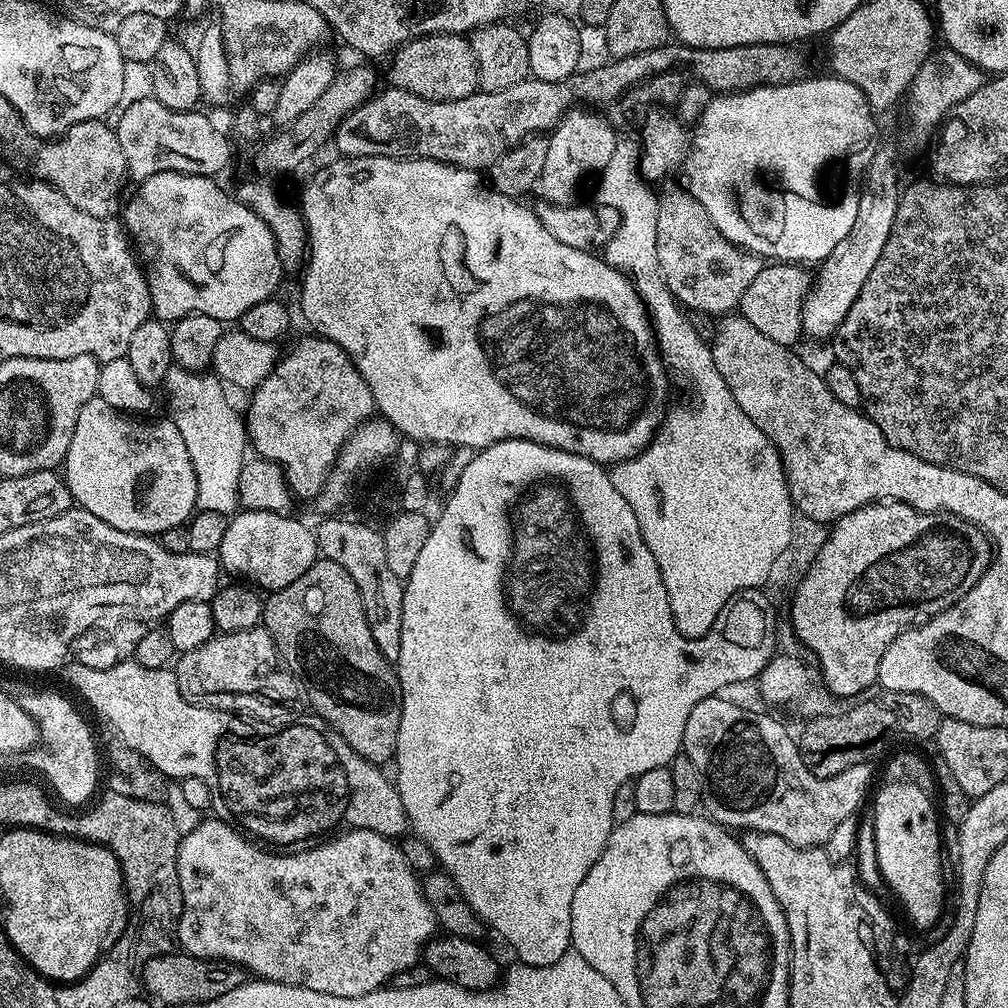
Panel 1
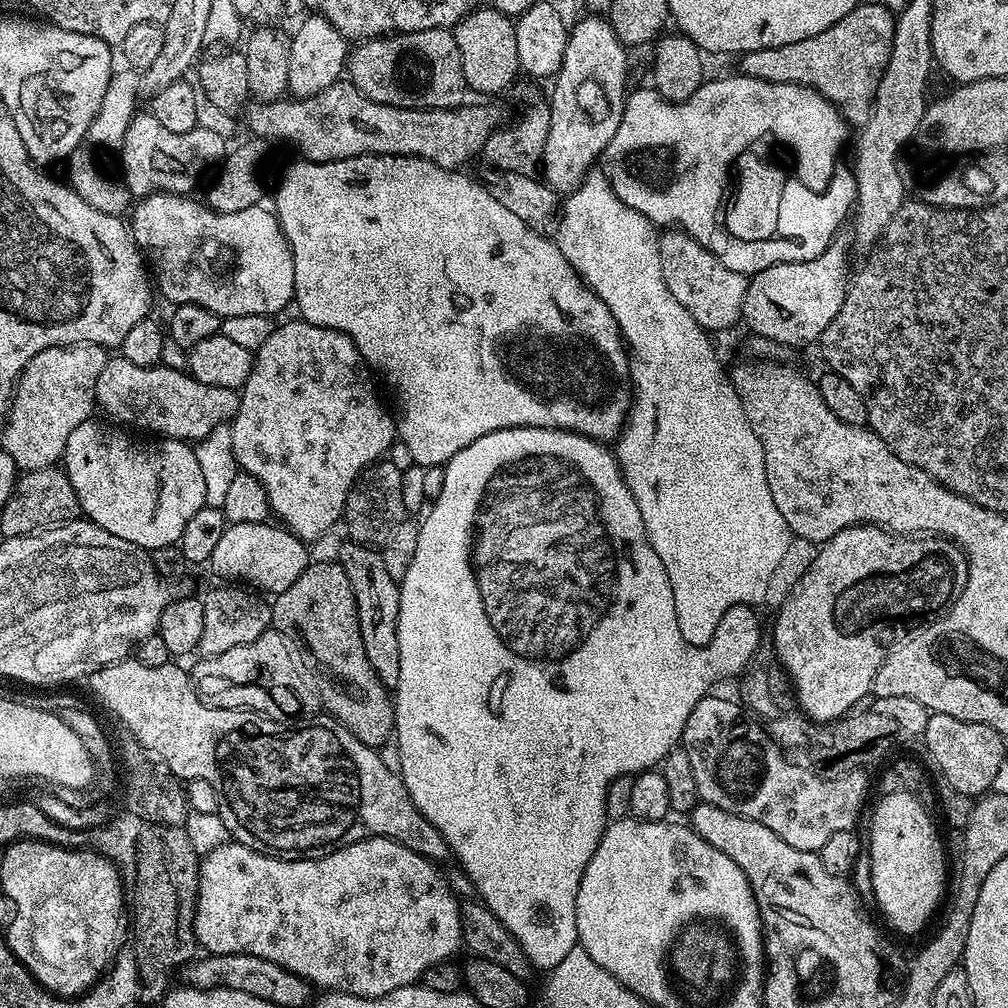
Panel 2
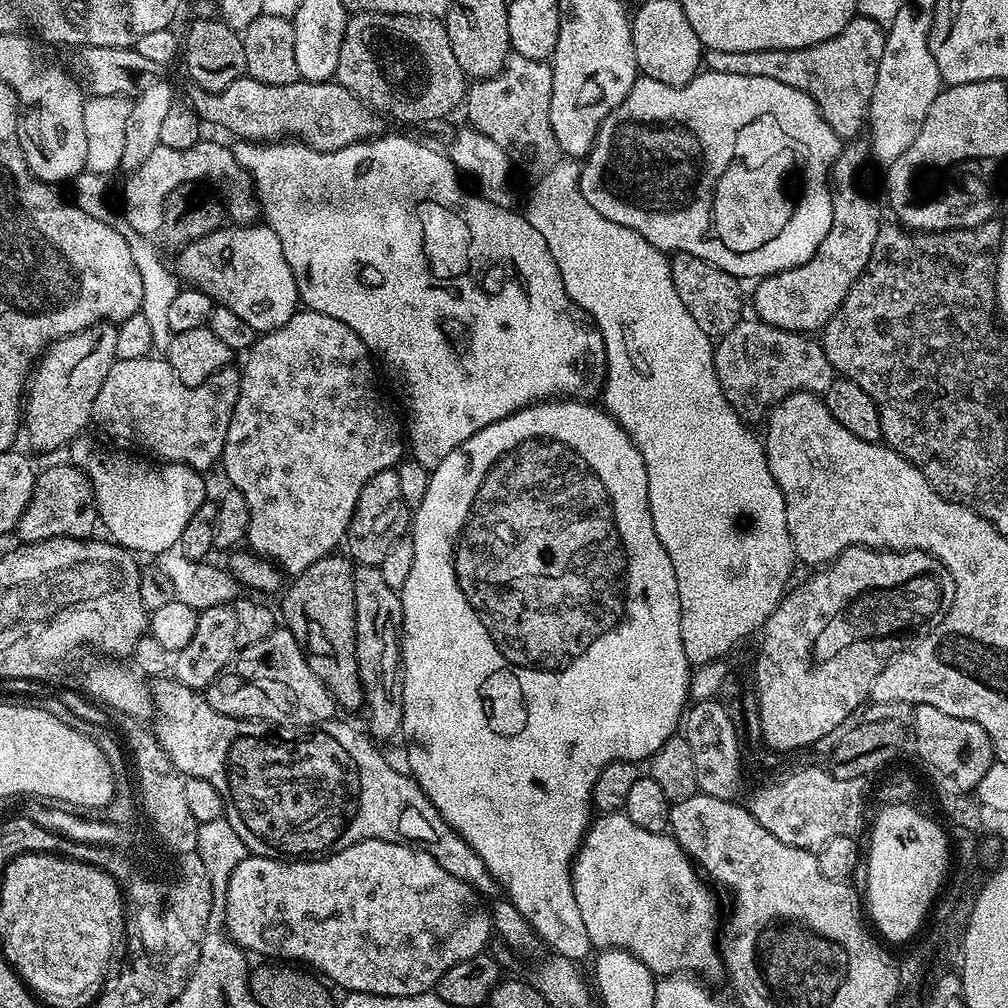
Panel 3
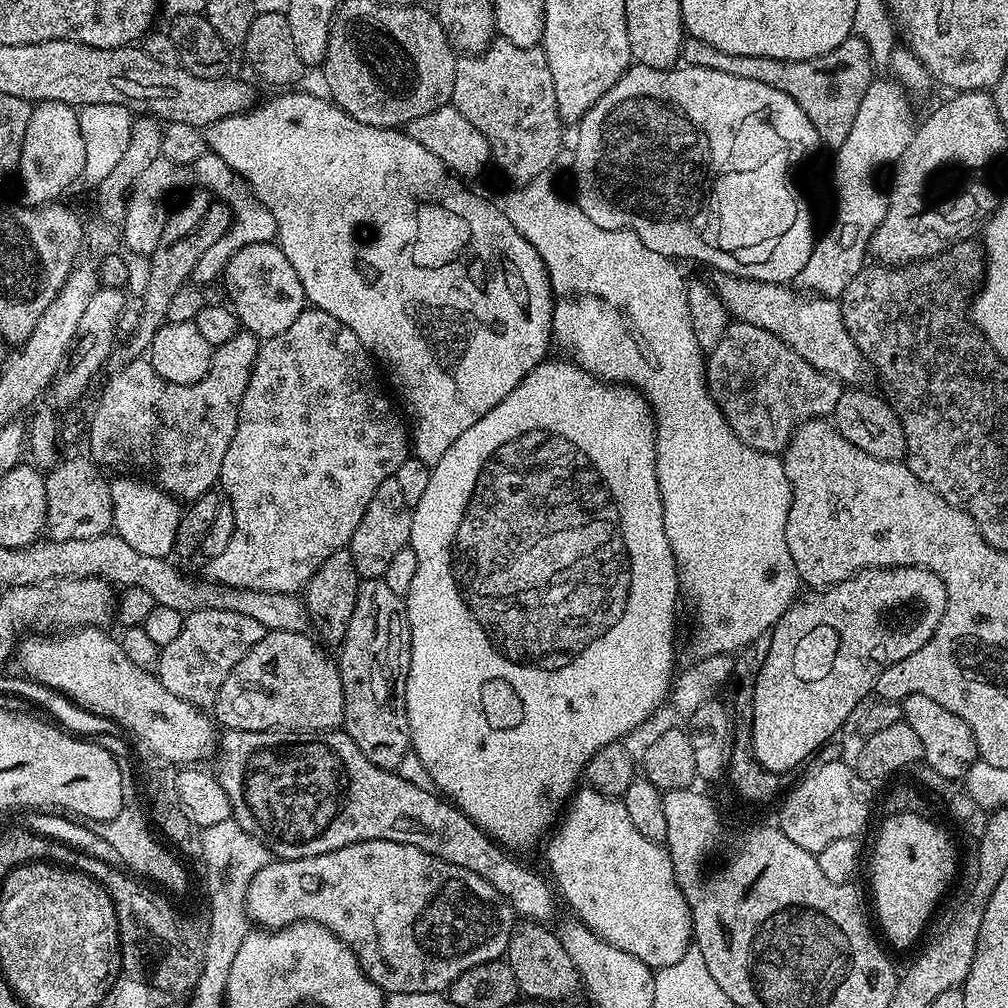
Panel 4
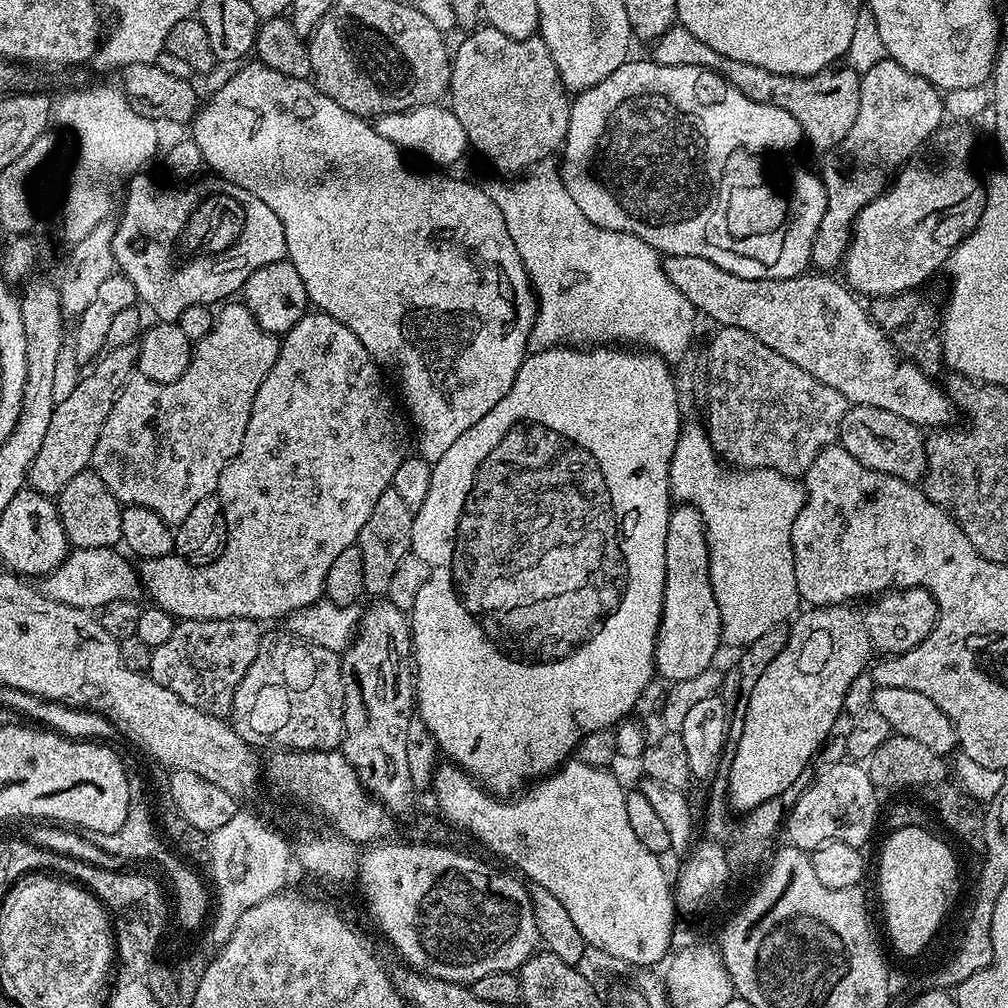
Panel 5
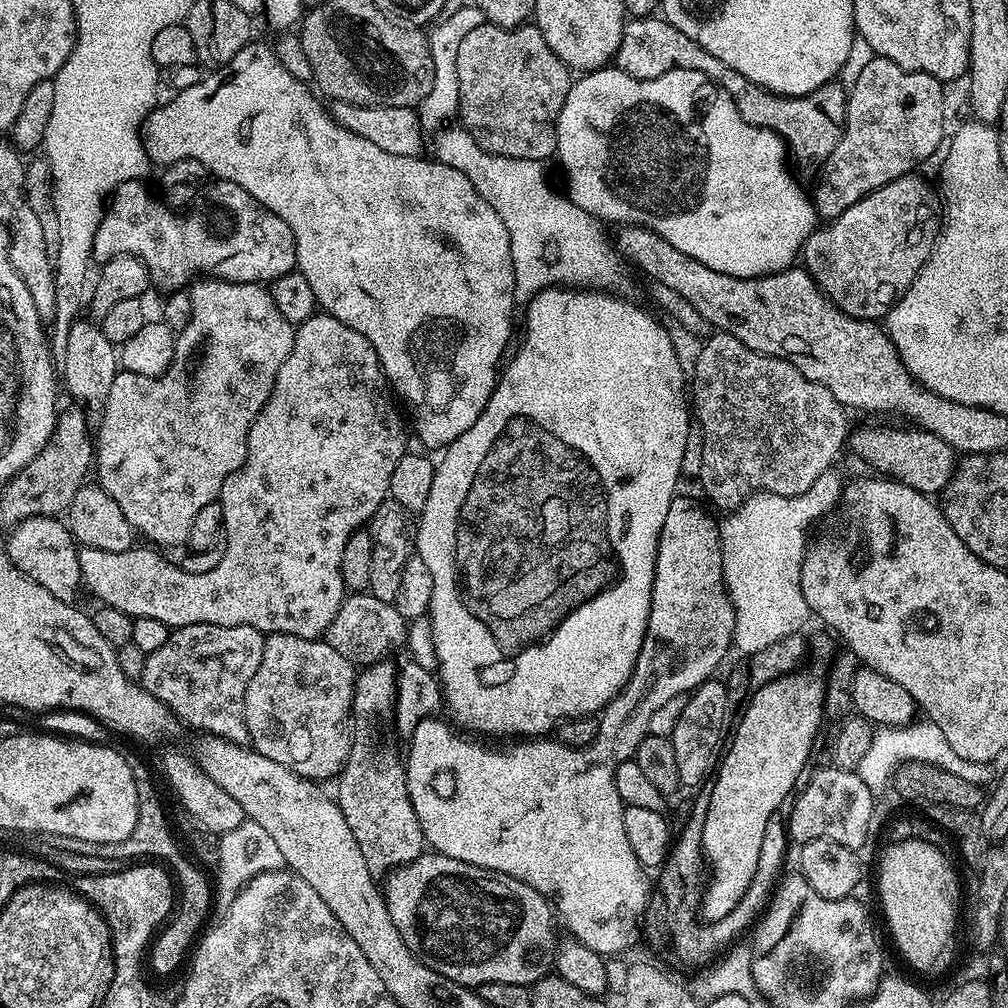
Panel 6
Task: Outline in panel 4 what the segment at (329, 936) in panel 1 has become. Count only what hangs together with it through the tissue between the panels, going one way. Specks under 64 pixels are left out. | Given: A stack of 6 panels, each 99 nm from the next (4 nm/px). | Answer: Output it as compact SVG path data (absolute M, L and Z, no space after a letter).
M385 840L354 842L333 852L318 854L310 858L298 858L297 860L273 859L266 867L254 874L246 894L246 906L248 907L249 921L264 930L285 928L303 920L320 924L326 930L330 930L339 940L346 942L346 946L358 958L362 970L368 975L370 982L377 984L385 994L394 992L401 992L402 994L447 993L448 988L454 982L454 978L458 978L458 974L466 974L466 970L470 970L482 962L501 959L508 948L512 931L518 923L508 900L502 894L498 894L498 890L494 890L494 886L490 886L490 882L486 882L486 878L478 878L478 874L474 874L462 866L442 862L438 857L426 854L426 850L418 850L418 846L386 842Z

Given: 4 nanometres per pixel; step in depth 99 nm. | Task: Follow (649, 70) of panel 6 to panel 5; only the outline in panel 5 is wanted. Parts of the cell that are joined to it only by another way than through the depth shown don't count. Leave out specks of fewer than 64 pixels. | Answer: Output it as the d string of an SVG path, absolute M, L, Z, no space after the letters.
M673 26L666 30L651 45L651 59L662 66L702 66L706 70L725 76L731 84L746 98L754 102L762 102L786 110L798 122L803 139L808 140L823 154L831 153L840 147L840 143L850 134L850 126L854 126L854 118L858 118L858 102L860 101L861 73L847 66L823 68L813 76L783 76L770 74L770 70L762 70L762 66L750 66L746 62L734 62L734 58L726 58L726 54L718 54L706 46L706 42L698 42L690 30Z

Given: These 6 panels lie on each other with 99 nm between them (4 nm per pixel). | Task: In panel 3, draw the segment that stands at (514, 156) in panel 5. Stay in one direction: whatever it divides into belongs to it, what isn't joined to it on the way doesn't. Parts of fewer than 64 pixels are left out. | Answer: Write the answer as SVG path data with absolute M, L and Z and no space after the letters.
M515 54L509 55L508 63L504 65L504 69L497 76L492 76L489 80L475 81L466 92L467 123L482 134L486 134L486 138L498 142L498 146L502 146L502 150L506 150L511 167L515 171L517 168L526 179L532 180L531 182L539 182L562 159L560 143L554 138L554 126L550 126L551 93L551 63L522 58Z

